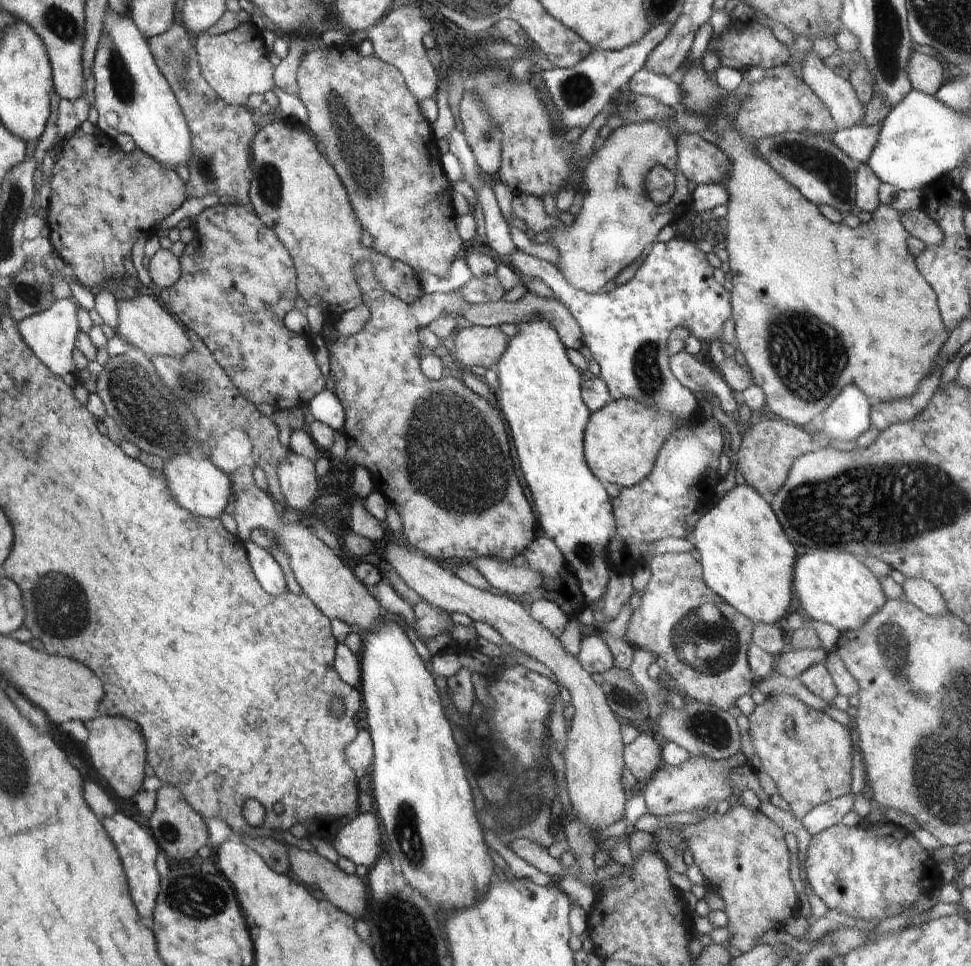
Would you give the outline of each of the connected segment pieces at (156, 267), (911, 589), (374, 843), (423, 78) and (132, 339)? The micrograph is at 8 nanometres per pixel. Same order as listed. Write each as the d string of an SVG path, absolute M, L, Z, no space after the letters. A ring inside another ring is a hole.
M158 250L148 262L147 269L156 292L173 286L181 276L179 258L176 258L169 250Z
M908 578L902 588L904 589L907 602L922 610L924 614L928 614L928 616L942 616L942 614L949 613L944 598L930 582L922 578Z
M374 812L359 813L352 818L338 830L331 843L342 861L353 863L356 867L372 867L383 850Z
M411 5L395 7L388 16L384 16L366 32L373 45L373 54L400 70L408 90L417 100L435 97L439 90L440 71L432 66L422 41L424 35L431 31L428 18L420 12L419 7Z
M139 289L134 298L118 294L118 328L116 334L122 336L128 344L142 350L148 357L152 355L181 356L195 349L187 329L182 328L156 300L155 293Z

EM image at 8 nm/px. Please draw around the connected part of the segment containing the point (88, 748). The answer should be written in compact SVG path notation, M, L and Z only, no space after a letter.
M98 714L90 721L90 736L80 750L96 768L102 780L120 796L131 799L142 788L144 780L144 766L146 766L147 746L144 746L144 738L140 732L138 723L122 716Z

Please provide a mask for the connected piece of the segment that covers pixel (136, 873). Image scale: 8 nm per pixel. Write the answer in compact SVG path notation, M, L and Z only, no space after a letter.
M120 812L104 820L104 826L108 826L108 834L112 834L112 838L116 838L116 846L120 846L120 858L124 858L124 870L128 870L128 882L132 882L132 898L136 898L136 906L140 906L140 916L148 920L152 918L158 886L162 882L155 868L158 846L144 828L140 828L132 818L122 816Z

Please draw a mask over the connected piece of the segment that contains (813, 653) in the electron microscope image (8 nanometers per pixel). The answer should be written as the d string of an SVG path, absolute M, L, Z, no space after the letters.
M820 647L818 650L794 650L780 654L772 664L772 670L777 675L789 678L799 678L812 664L825 663L826 651Z

